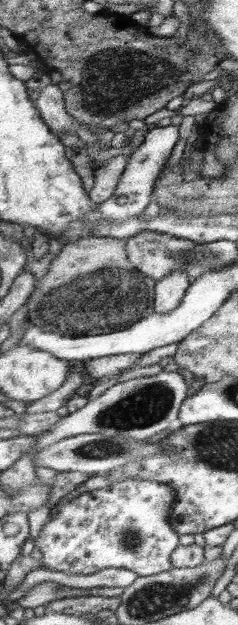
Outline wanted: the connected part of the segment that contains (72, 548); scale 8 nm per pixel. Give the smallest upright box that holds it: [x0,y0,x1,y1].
[34,479,180,577]

